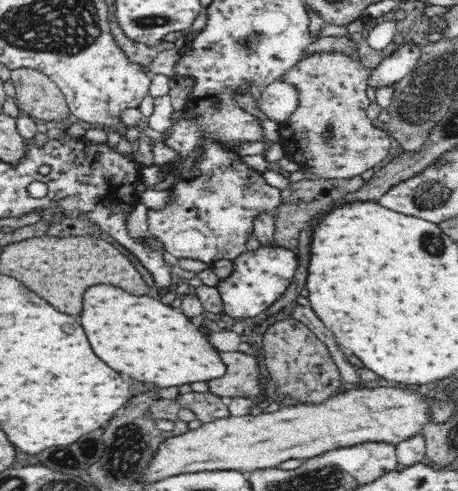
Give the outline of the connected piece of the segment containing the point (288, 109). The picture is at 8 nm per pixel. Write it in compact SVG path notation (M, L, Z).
M279 79L262 88L261 97L255 99L255 104L269 120L281 124L297 108L297 89Z

